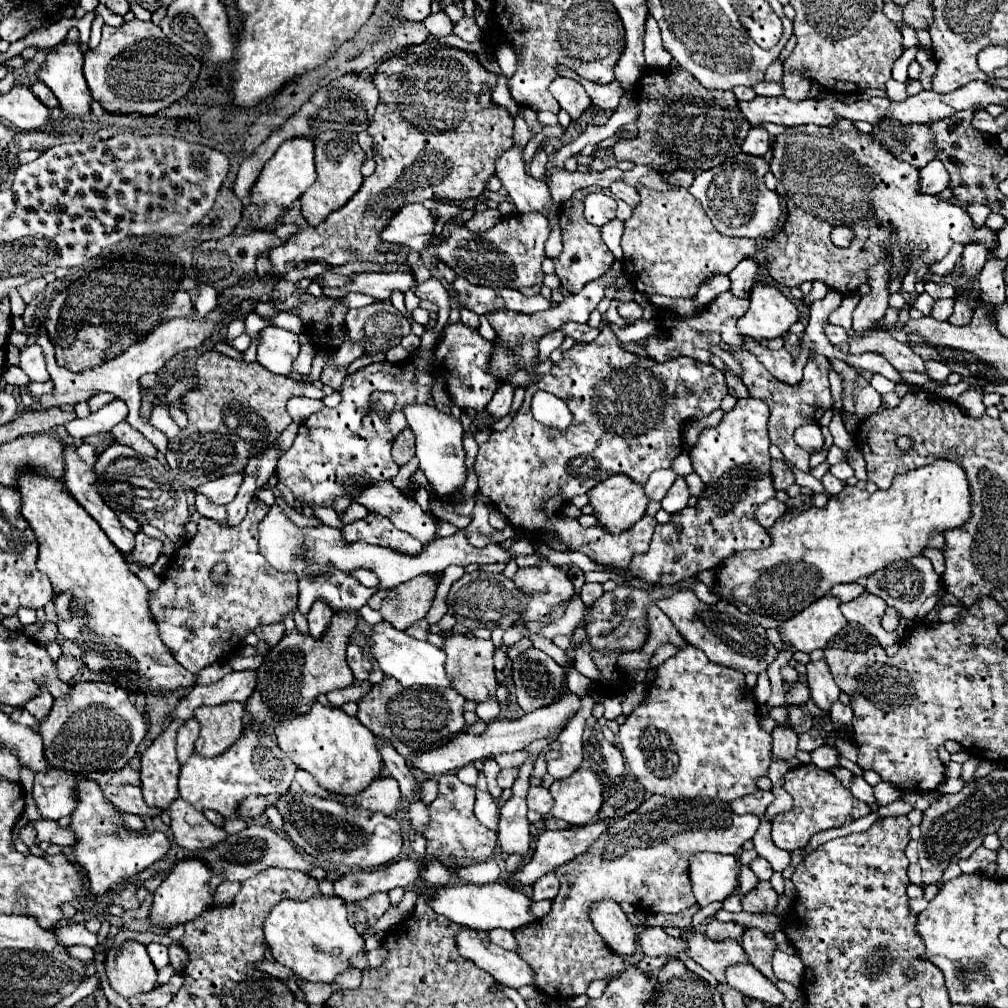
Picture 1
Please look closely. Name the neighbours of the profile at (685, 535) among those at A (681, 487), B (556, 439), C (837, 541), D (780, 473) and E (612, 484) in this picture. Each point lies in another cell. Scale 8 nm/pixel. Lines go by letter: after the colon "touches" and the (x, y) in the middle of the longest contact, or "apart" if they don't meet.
A: touches (679, 510)
B: touches (647, 548)
C: touches (747, 549)
D: touches (771, 476)
E: apart

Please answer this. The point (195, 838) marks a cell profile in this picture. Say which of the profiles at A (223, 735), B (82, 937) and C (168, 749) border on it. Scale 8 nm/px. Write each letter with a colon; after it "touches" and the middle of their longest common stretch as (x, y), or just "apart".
A: apart
B: apart
C: touches (172, 801)

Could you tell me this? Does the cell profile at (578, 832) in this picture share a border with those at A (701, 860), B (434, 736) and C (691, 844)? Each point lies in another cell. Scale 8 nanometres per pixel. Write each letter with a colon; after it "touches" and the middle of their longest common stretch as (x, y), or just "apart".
A: apart
B: apart
C: touches (587, 848)

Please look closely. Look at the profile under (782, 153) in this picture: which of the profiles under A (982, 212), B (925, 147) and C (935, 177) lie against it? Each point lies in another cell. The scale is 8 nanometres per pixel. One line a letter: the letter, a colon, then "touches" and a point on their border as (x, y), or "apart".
A: touches (971, 218)
B: touches (892, 153)
C: touches (918, 186)

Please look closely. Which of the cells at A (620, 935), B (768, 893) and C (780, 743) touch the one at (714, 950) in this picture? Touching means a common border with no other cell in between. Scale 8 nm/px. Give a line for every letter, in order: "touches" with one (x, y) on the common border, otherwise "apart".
A: apart
B: apart
C: apart

